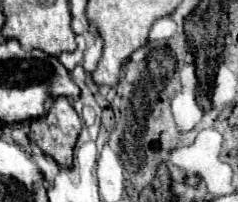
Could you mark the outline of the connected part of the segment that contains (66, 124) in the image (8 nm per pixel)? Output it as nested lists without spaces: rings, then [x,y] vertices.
[[[58,97],[46,115],[32,119],[30,141],[60,165],[72,167],[72,151],[80,129],[80,119],[70,101]]]

